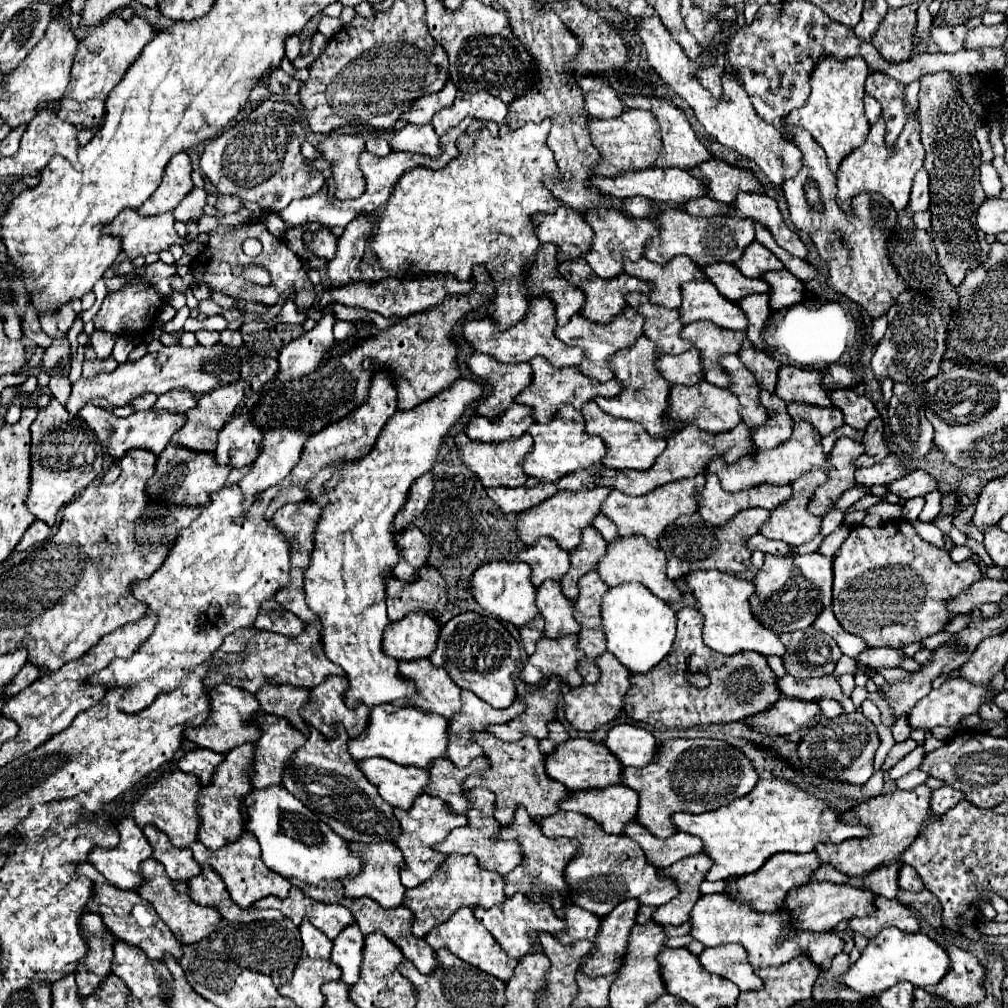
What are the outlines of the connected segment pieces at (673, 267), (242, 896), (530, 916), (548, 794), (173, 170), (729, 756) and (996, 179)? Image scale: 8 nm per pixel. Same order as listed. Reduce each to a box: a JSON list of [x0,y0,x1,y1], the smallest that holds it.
[[624,255,704,309],[190,833,290,909],[474,893,564,959],[464,731,568,825],[136,151,194,215],[622,739,758,839],[980,163,1002,197]]

